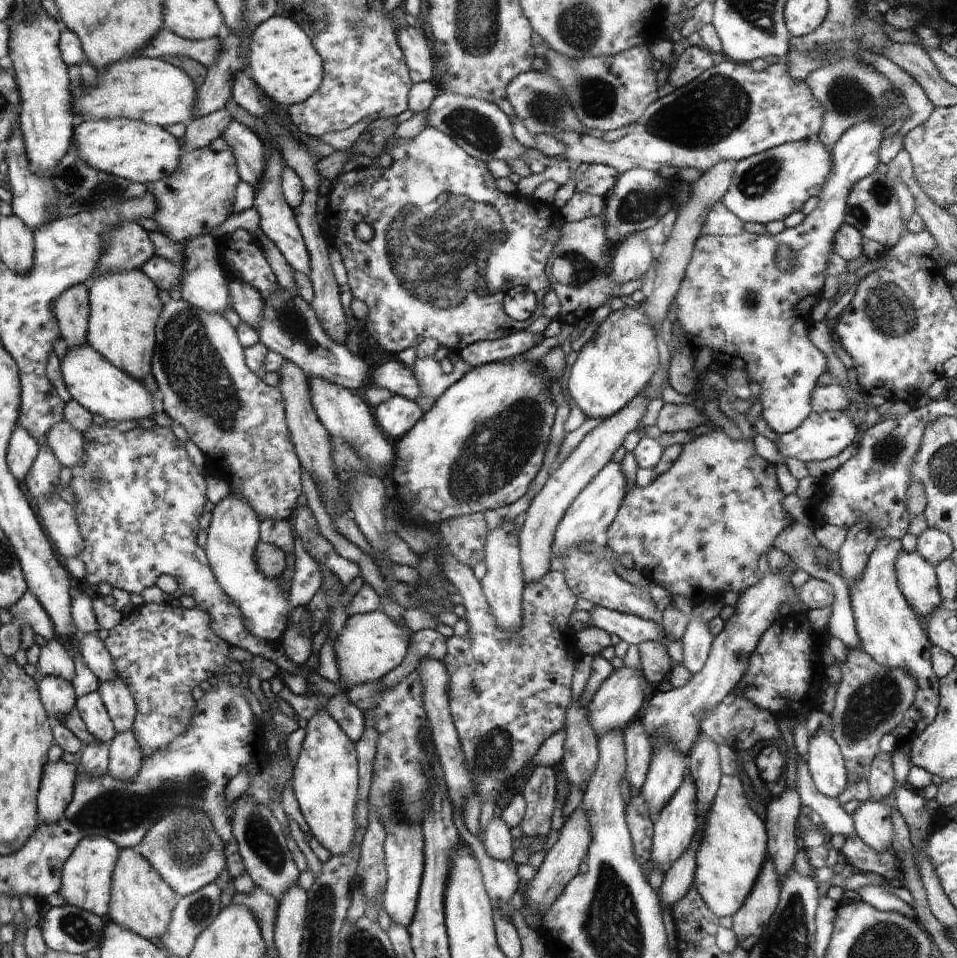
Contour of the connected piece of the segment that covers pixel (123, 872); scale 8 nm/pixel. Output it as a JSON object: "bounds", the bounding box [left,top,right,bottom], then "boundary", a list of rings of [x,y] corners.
{"bounds":[110,847,176,940],"boundary":[[[130,847],[119,852],[111,888],[110,920],[148,940],[162,940],[168,932],[176,903],[174,889],[156,872],[147,857]]]}

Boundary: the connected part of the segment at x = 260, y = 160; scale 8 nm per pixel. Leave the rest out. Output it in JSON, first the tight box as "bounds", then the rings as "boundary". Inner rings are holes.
{"bounds":[220,119,267,188],"boundary":[[[236,119],[226,125],[220,137],[230,142],[243,182],[255,188],[267,167],[267,153],[261,138],[252,128],[246,127]]]}

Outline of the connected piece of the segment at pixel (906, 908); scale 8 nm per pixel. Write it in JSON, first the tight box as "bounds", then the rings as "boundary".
{"bounds":[856,886,917,920],"boundary":[[[863,886],[856,890],[856,894],[860,896],[861,901],[870,904],[872,908],[878,911],[893,911],[900,912],[902,916],[908,916],[912,920],[917,920],[915,908],[910,904],[900,900],[898,896],[888,892],[888,887],[882,886]]]}

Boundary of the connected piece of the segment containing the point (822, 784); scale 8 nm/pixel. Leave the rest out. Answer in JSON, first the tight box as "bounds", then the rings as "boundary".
{"bounds":[808,728,846,798],"boundary":[[[819,728],[808,742],[808,763],[815,788],[828,798],[838,798],[846,788],[844,758],[830,730]]]}

